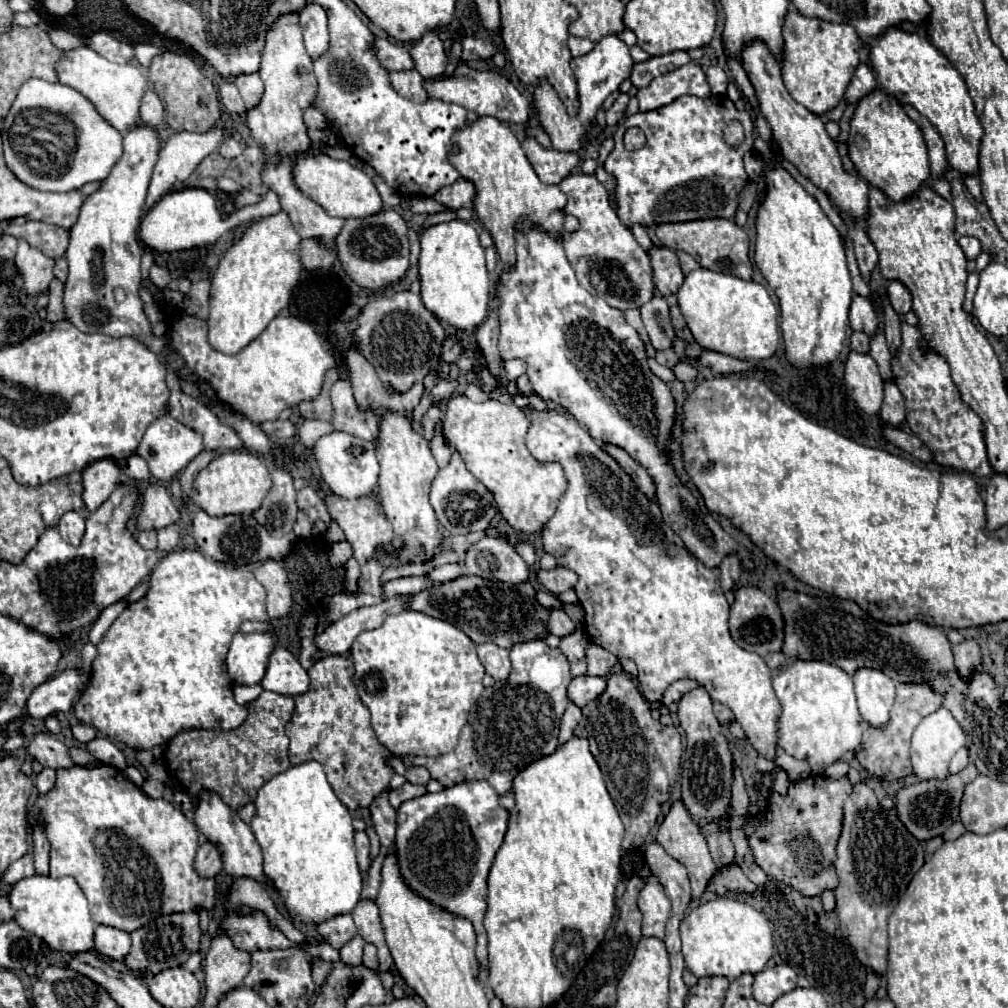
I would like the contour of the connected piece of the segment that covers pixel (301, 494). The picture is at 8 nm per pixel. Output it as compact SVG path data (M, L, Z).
M304 486L302 490L298 490L298 508L308 514L310 522L324 522L326 526L330 526L330 516L324 506L324 500L314 488Z

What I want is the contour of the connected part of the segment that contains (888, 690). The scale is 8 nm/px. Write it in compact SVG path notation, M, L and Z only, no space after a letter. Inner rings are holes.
M858 668L852 678L854 678L854 690L856 690L858 708L860 708L862 718L866 722L870 722L872 726L886 724L888 714L890 714L890 706L894 704L894 680L876 668Z

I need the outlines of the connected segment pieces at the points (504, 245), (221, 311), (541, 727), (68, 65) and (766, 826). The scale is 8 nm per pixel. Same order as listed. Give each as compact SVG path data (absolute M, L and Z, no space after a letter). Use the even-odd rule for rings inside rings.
M478 118L474 122L466 122L464 128L456 130L452 136L452 144L458 152L448 156L450 164L460 172L462 178L470 180L476 186L474 210L486 230L492 234L494 246L506 266L514 264L514 222L522 216L536 222L554 238L560 238L564 230L572 232L578 228L578 220L564 214L566 196L558 190L558 186L542 184L532 170L518 138L512 130L496 120L496 118Z
M278 212L252 222L242 238L228 248L212 276L210 290L208 340L218 352L240 352L288 306L302 272L300 242L288 214Z
M532 640L524 644L514 644L510 648L510 662L512 672L504 682L496 682L492 688L486 688L484 694L478 700L478 708L470 712L470 722L466 724L458 746L442 756L436 758L422 758L422 756L404 756L406 766L424 766L434 780L438 780L442 786L450 788L468 780L486 780L490 786L500 794L508 794L512 788L514 776L528 766L530 762L552 754L558 746L558 728L560 718L570 702L568 698L568 684L572 680L568 658L562 654L560 648L550 648L542 640ZM538 656L548 656L550 664L538 664L540 676L546 676L546 688L544 678L540 678L540 686L536 686L530 680L530 670L534 668L534 662Z
M80 46L64 52L62 58L56 62L54 70L62 84L82 92L118 132L126 132L130 130L130 126L136 126L140 122L138 106L144 90L148 88L148 80L136 64L116 64L106 60L92 48Z
M810 774L804 780L792 782L784 796L772 790L768 808L760 812L760 816L762 816L760 824L748 836L748 844L754 854L756 864L766 874L790 884L794 890L798 890L804 896L818 896L818 894L822 894L822 890L834 890L834 886L838 884L838 876L834 872L824 872L824 870L828 870L834 864L836 842L838 842L840 830L842 830L842 804L850 792L852 792L852 784L846 776L840 780L828 780L822 774Z

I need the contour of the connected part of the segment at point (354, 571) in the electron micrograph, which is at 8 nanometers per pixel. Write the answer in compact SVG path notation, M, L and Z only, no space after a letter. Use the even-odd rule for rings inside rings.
M348 560L346 562L346 588L348 592L356 594L358 592L358 578L360 578L360 566L356 560Z

